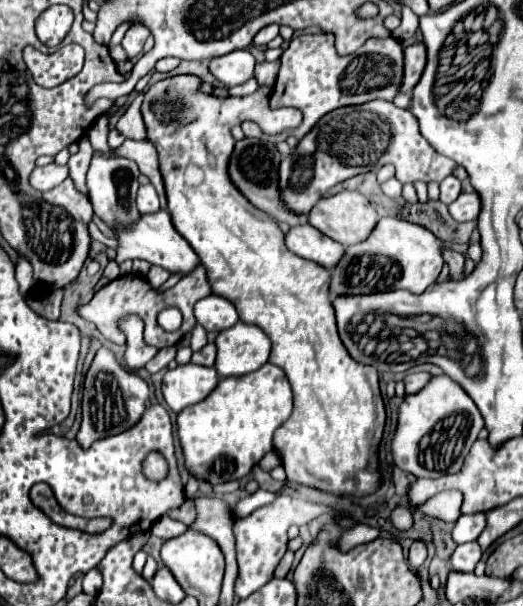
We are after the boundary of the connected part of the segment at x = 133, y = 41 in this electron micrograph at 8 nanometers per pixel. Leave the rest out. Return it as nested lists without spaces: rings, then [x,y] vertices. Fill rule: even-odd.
[[[135,24],[135,26],[131,26],[131,30],[127,30],[127,34],[125,34],[121,44],[123,44],[123,48],[125,48],[129,58],[137,58],[141,54],[143,44],[149,38],[149,34],[151,34],[149,28],[143,26],[143,24]]]

